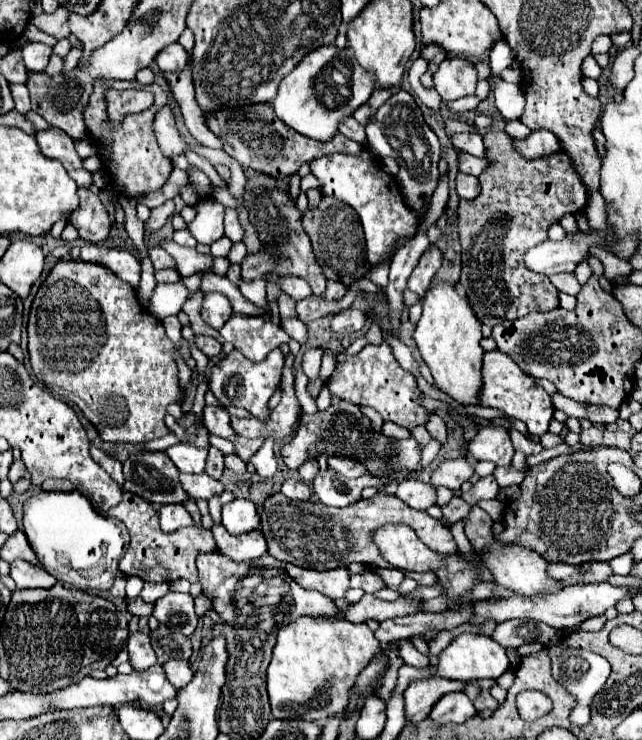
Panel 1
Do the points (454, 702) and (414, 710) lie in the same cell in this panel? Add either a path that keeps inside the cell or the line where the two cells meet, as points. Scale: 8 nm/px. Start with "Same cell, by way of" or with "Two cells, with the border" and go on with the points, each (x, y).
Two cells, with the border (428, 717), (430, 711), (432, 710), (432, 707), (444, 695), (458, 691), (463, 692)

